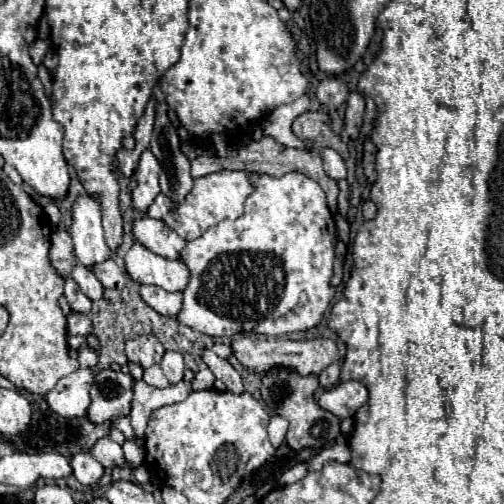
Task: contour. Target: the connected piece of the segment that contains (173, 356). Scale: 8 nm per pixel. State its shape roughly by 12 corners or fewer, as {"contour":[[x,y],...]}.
{"contour":[[166,351],[160,367],[170,385],[184,377],[180,353]]}

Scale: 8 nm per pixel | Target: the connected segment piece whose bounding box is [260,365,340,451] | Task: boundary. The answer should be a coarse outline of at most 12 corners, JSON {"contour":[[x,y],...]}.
{"contour":[[276,365],[260,397],[290,423],[292,449],[326,447],[340,419],[312,403],[318,375]]}

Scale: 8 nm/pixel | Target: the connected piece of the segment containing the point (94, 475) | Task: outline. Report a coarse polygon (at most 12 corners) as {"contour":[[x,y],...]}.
{"contour":[[92,453],[70,457],[72,475],[82,485],[96,485],[104,467]]}

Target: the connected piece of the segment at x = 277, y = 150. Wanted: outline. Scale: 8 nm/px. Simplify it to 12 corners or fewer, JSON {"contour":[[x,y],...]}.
{"contour":[[262,137],[236,157],[196,157],[194,179],[220,169],[250,169],[314,179],[336,213],[338,185],[322,169],[320,149]]}

